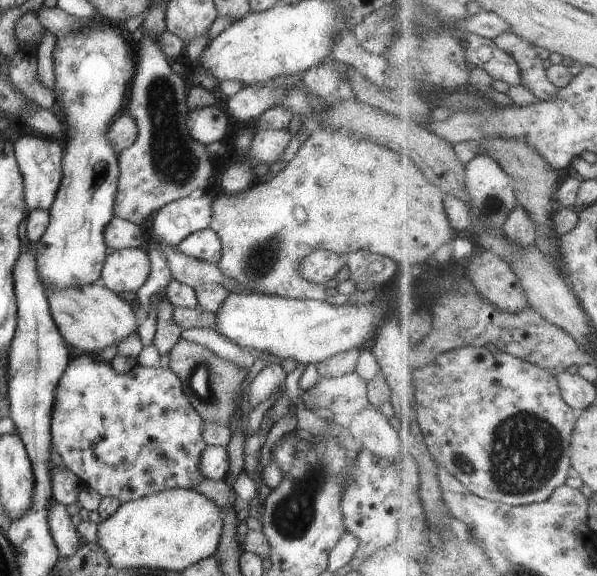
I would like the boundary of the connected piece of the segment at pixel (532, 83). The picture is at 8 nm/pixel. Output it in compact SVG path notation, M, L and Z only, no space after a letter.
M505 33L494 40L494 43L507 54L510 54L519 65L521 85L537 95L542 101L553 102L559 96L559 87L550 82L544 61L538 57L538 51L518 34Z

